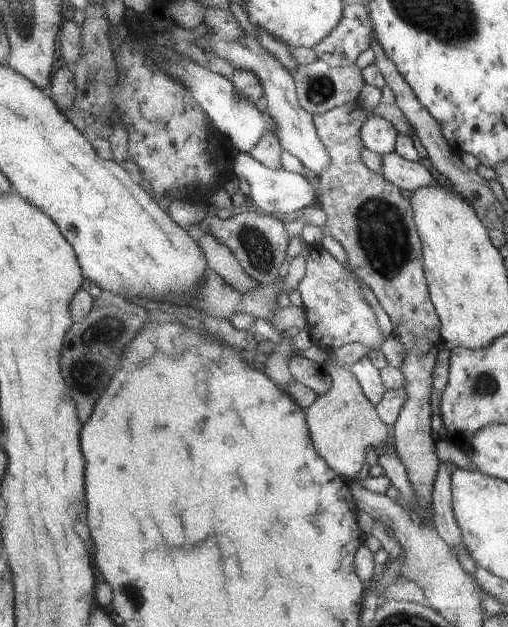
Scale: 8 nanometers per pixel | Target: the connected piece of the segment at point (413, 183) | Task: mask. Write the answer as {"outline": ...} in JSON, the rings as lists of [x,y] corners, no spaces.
{"outline":[[[396,151],[383,155],[382,176],[404,192],[414,192],[418,188],[428,188],[438,184],[434,174],[420,162],[406,160]]]}

